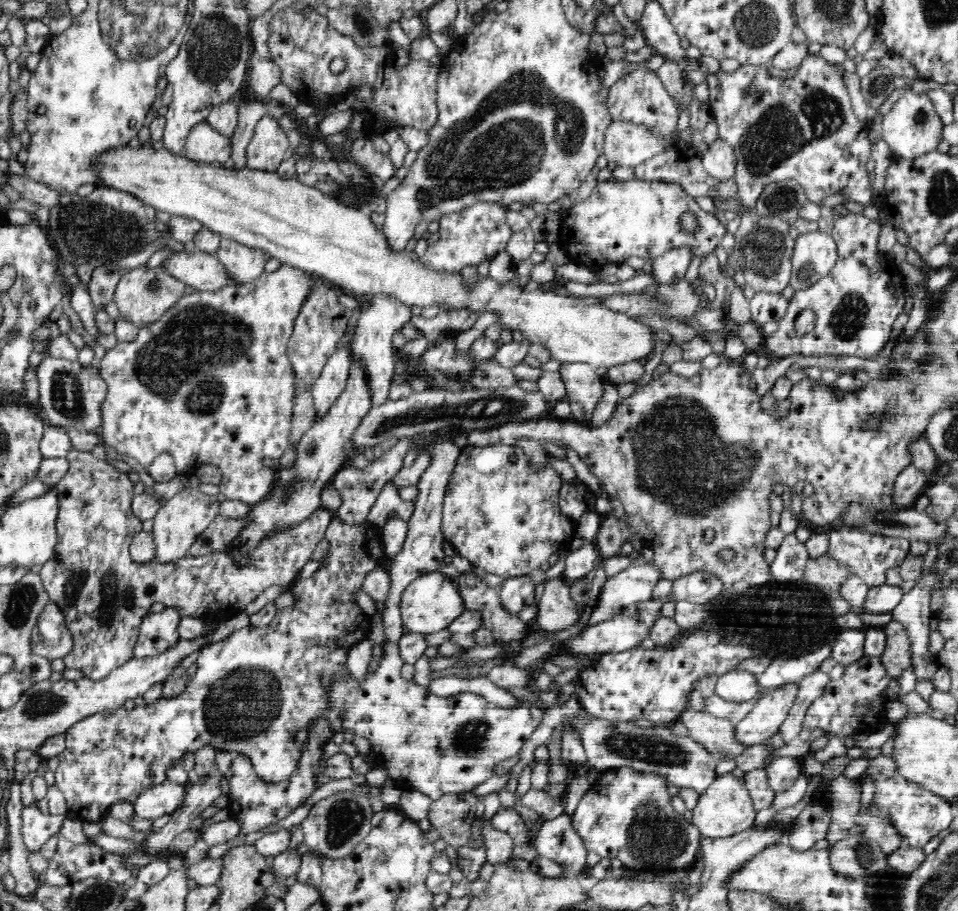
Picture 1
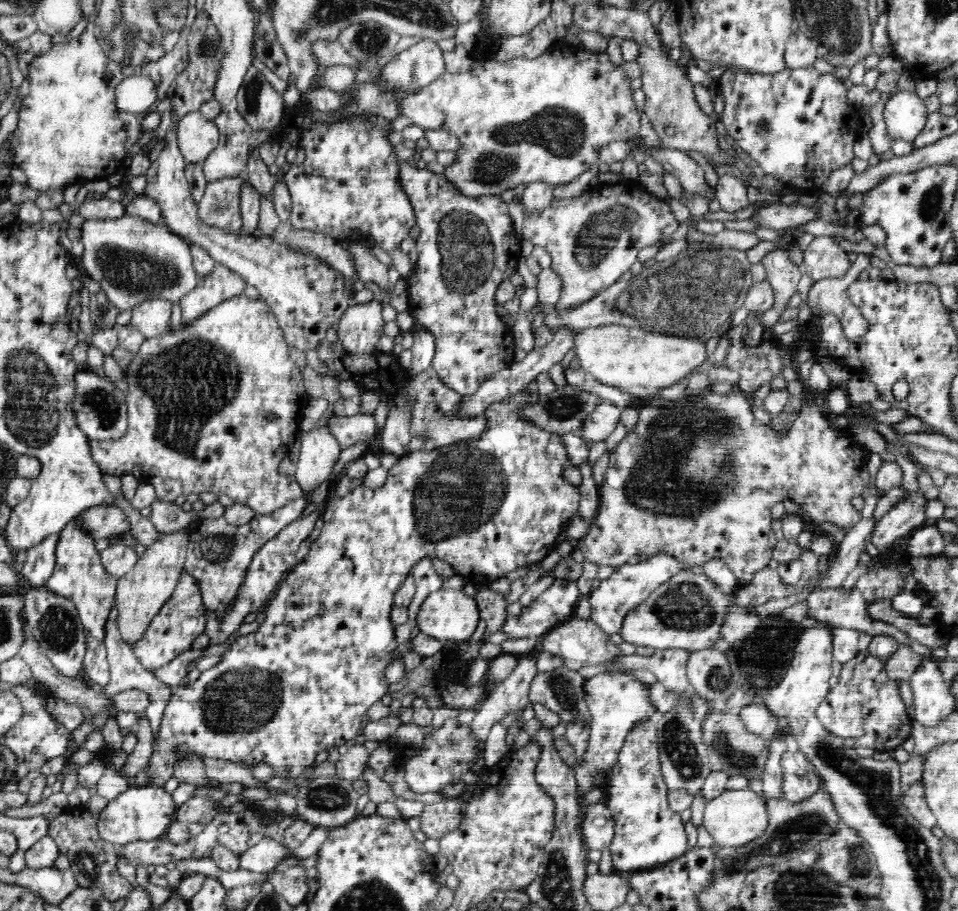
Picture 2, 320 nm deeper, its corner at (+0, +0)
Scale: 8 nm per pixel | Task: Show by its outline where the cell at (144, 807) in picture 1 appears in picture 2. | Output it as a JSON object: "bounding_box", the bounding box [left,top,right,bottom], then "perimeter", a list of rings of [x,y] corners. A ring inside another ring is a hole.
{"bounding_box":[97,786,177,847],"perimeter":[[[160,786],[131,787],[122,795],[109,801],[97,820],[99,837],[102,840],[120,847],[134,840],[154,840],[163,838],[168,827],[174,821],[177,804],[172,794]]]}

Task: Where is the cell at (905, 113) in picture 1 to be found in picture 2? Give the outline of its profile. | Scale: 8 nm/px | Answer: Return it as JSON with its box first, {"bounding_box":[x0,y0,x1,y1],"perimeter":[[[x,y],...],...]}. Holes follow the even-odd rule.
{"bounding_box":[883,92,926,142],"perimeter":[[[894,92],[884,106],[883,117],[888,135],[893,139],[911,142],[925,127],[926,104],[915,92]]]}

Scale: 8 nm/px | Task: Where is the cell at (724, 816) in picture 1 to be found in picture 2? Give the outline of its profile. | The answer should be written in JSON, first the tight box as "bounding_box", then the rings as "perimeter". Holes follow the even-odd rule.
{"bounding_box":[703,789,768,848],"perimeter":[[[726,789],[723,794],[706,802],[703,814],[703,826],[710,833],[714,842],[722,848],[738,848],[750,840],[762,836],[768,824],[766,797],[749,789]]]}

